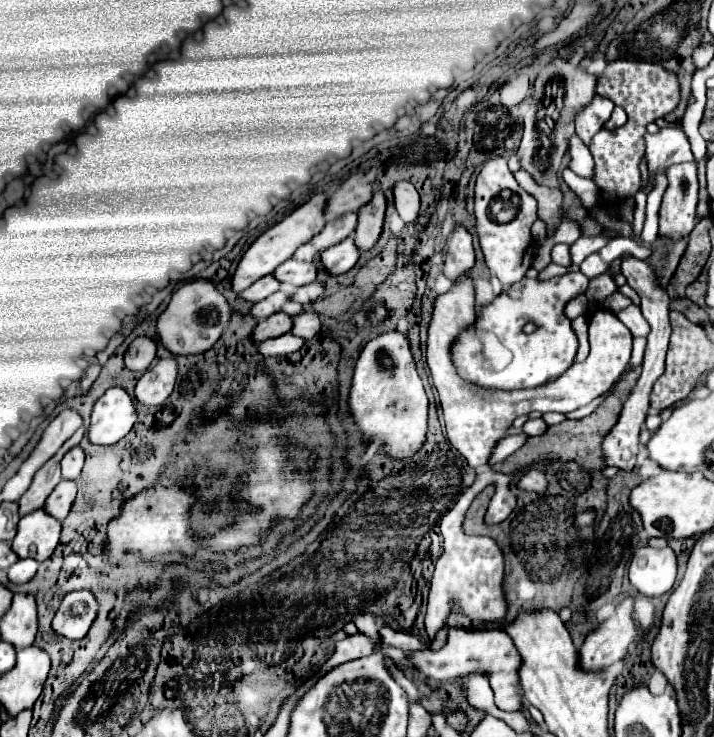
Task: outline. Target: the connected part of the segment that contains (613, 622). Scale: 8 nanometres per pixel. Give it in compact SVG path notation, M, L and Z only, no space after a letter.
M631 597L617 603L615 611L601 621L577 649L577 665L585 671L609 669L613 663L621 661L627 655L627 647L643 635L631 621Z

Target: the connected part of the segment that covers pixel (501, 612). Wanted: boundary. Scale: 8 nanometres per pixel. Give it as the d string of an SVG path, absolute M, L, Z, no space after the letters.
M461 499L445 513L441 519L441 533L443 533L443 553L439 561L435 563L435 573L429 587L429 609L425 617L425 627L429 633L429 639L435 637L437 629L443 625L451 605L451 597L457 597L463 611L469 613L475 619L493 621L505 617L505 601L501 591L501 579L503 579L503 553L497 547L497 543L491 537L475 537L475 535L463 535L461 523L463 515L459 513Z

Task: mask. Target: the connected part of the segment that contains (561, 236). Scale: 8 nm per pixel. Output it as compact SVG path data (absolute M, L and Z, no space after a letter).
M565 219L565 221L559 225L559 229L557 229L557 233L555 233L553 239L555 239L557 243L567 243L567 245L571 245L573 241L577 241L579 235L581 235L581 233L579 233L579 225Z

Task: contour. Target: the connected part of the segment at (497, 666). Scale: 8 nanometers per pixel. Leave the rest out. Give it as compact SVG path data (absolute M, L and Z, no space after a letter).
M451 627L449 639L439 651L417 649L407 651L407 661L425 677L441 681L441 683L457 683L475 671L483 671L489 675L491 687L495 691L495 705L503 711L519 711L521 695L517 691L517 669L519 669L519 653L513 647L513 641L499 629L461 629Z

